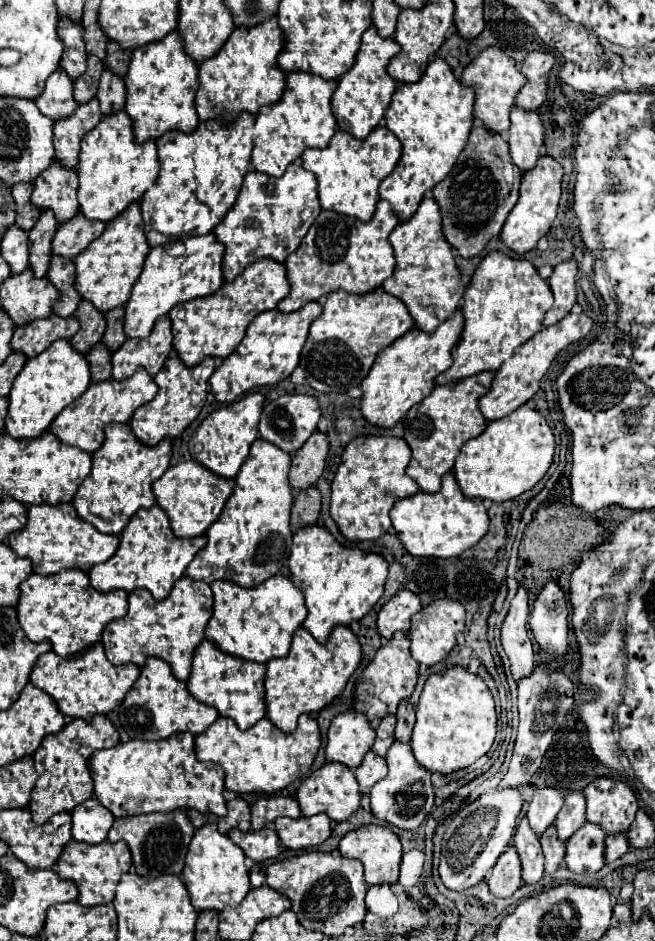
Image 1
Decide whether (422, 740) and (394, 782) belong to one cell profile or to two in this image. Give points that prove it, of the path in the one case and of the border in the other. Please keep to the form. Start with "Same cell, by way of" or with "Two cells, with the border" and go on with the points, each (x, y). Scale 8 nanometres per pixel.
Two cells, with the border (410, 743), (413, 755), (415, 756), (415, 759), (419, 762), (419, 765), (422, 765), (428, 772), (431, 772), (432, 774)

